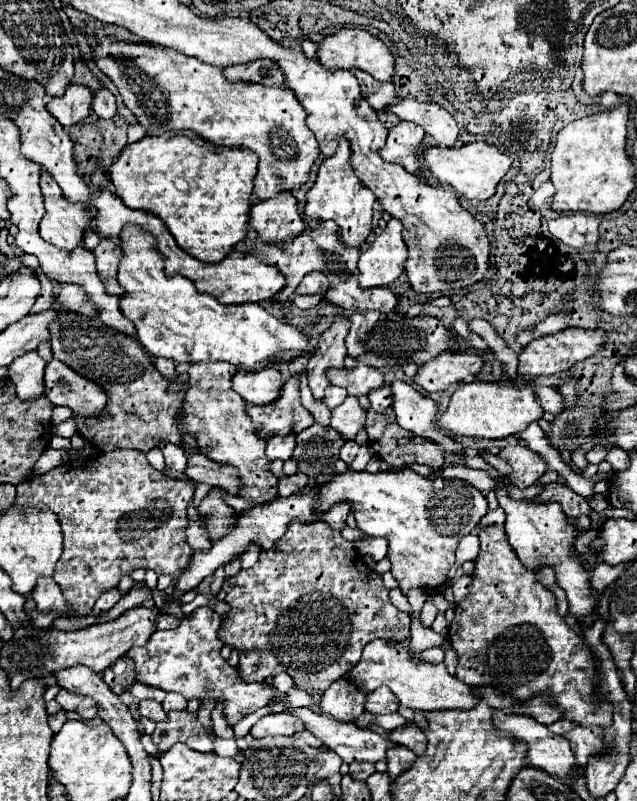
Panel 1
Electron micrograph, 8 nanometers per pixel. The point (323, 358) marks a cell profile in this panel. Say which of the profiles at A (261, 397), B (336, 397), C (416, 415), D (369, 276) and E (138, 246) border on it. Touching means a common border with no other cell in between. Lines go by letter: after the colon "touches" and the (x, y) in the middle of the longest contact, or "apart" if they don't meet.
A: apart
B: touches (324, 391)
C: apart
D: apart
E: touches (315, 350)

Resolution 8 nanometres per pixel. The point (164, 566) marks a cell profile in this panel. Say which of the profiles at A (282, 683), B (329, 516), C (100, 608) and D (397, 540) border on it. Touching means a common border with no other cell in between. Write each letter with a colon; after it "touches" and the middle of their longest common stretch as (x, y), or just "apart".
A: apart
B: apart
C: touches (100, 596)
D: touches (187, 567)

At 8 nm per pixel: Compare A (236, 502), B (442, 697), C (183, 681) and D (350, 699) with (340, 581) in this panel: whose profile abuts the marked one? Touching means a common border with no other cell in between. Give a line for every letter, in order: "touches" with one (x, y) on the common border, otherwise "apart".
A: apart
B: touches (368, 643)
C: touches (244, 680)
D: touches (334, 682)

